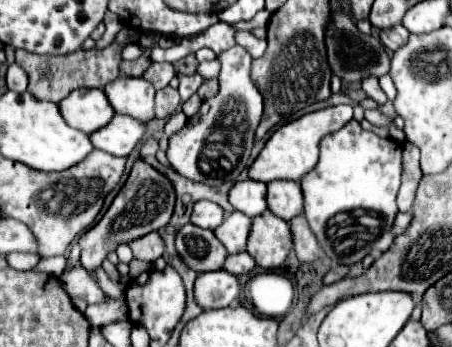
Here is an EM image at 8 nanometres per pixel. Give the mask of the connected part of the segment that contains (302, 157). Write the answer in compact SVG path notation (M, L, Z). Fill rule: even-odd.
M337 105L337 107L327 107L309 115L303 115L283 127L279 127L259 157L253 161L249 167L249 177L255 181L271 183L279 179L289 179L289 181L301 181L303 175L307 175L319 161L319 143L323 137L339 131L343 125L347 125L353 119L353 107L351 105Z

